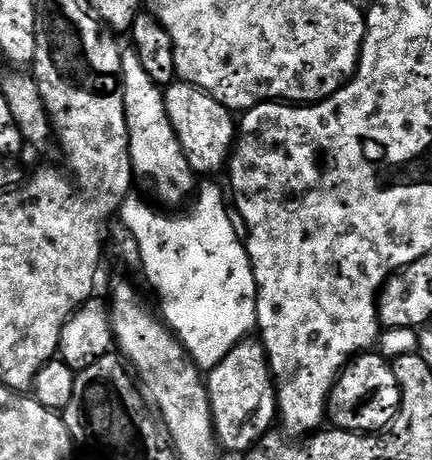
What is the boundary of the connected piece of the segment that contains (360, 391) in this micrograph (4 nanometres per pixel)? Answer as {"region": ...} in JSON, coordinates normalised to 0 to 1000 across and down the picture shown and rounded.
{"region":[[[843,767],[819,774],[785,813],[757,865],[755,917],[773,935],[806,937],[819,946],[866,946],[894,937],[919,907],[931,861],[912,796],[884,770]]]}

